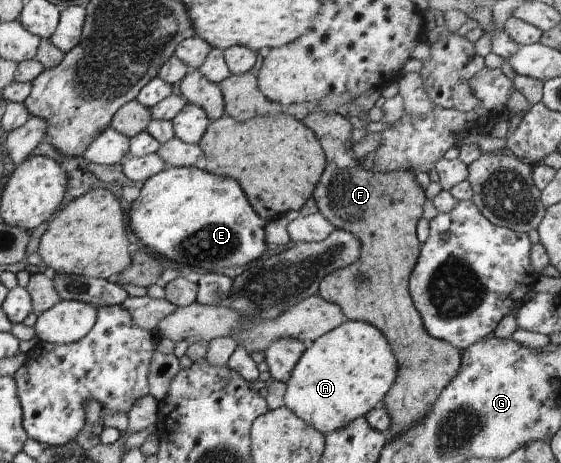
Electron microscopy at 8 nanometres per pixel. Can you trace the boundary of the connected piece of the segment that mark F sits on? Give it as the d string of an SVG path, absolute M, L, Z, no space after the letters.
M338 111L313 112L303 117L302 122L304 123L304 126L308 127L313 132L313 135L317 138L325 158L325 167L323 173L321 173L319 176L319 179L317 180L311 195L312 198L316 201L316 208L319 212L321 212L321 215L323 215L323 217L329 221L329 223L334 225L334 229L352 233L359 240L361 247L359 257L351 265L332 271L328 276L325 276L319 282L317 292L319 292L319 297L323 298L325 301L337 305L347 320L361 320L374 325L374 327L382 333L383 337L390 345L390 348L393 350L398 365L396 378L393 380L393 383L390 385L390 388L387 390L387 393L384 395L381 403L390 417L390 427L387 429L386 436L390 439L393 439L397 434L404 432L407 428L410 428L413 424L416 424L416 421L420 420L421 416L424 416L424 413L432 406L432 403L436 401L437 396L439 393L441 393L441 390L449 383L449 381L452 380L452 377L456 375L457 368L459 367L461 361L460 350L455 349L453 345L447 343L446 341L431 337L425 331L419 312L414 308L411 298L409 297L408 277L411 273L412 267L415 265L421 244L419 243L416 236L416 223L421 219L421 205L423 205L423 202L426 200L425 192L424 189L421 189L421 187L415 181L415 172L407 170L393 170L392 172L381 173L377 171L371 171L371 169L365 170L361 168L357 161L351 158L351 137L349 137L349 135L351 135L351 127L349 127L349 123L343 119L343 116L341 116Z

